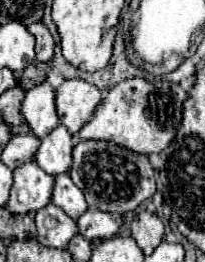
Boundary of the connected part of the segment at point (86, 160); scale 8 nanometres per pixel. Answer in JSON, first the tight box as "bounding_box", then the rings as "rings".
{"bounding_box":[71,141,155,215],"rings":[[[79,141],[73,149],[71,181],[83,191],[89,209],[123,215],[137,209],[155,193],[153,167],[145,155],[137,155],[109,141]]]}

